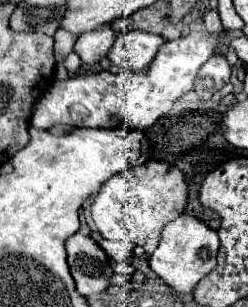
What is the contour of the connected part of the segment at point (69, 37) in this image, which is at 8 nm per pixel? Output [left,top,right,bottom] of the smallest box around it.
[54,29,76,77]

